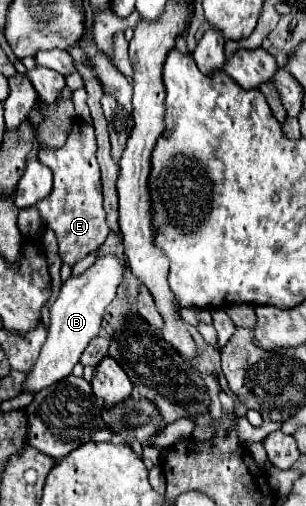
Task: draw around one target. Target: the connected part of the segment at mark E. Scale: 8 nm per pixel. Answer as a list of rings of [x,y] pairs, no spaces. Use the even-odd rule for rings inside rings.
[[[77,120],[71,128],[71,134],[65,142],[65,146],[61,148],[47,148],[47,146],[41,146],[39,144],[39,138],[35,138],[35,144],[37,144],[37,158],[41,164],[49,166],[51,172],[53,172],[53,190],[47,198],[43,198],[37,206],[39,210],[39,216],[43,220],[43,226],[51,228],[57,236],[57,242],[59,242],[59,256],[65,264],[69,266],[75,266],[79,260],[83,260],[85,256],[89,256],[91,252],[99,250],[99,246],[105,242],[107,234],[109,234],[109,228],[105,224],[105,210],[103,210],[103,196],[101,196],[101,172],[99,172],[99,164],[97,164],[97,158],[95,158],[95,152],[97,152],[97,140],[95,140],[95,130],[91,124],[83,122],[83,120]]]

